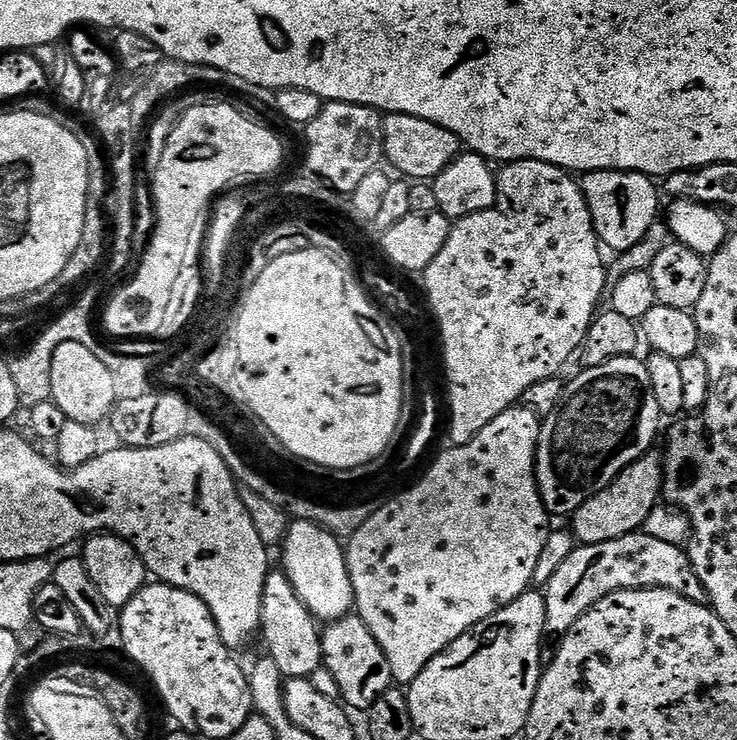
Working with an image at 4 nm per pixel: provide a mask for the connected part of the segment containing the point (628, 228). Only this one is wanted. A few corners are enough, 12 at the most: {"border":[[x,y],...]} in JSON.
{"border":[[640,172],[583,177],[596,237],[609,253],[639,244],[661,215]]}

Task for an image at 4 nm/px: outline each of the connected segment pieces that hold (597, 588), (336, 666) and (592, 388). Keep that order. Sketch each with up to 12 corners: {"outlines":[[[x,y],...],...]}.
{"outlines":[[[643,532],[580,544],[543,585],[563,637],[606,594],[708,604],[687,551]],[[333,620],[320,641],[339,699],[367,710],[393,687],[366,622]],[[647,363],[577,371],[536,447],[536,484],[571,517],[653,451]]]}

